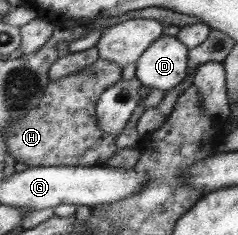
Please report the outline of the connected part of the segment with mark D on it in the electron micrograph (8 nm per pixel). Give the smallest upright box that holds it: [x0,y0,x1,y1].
[135,34,188,91]

